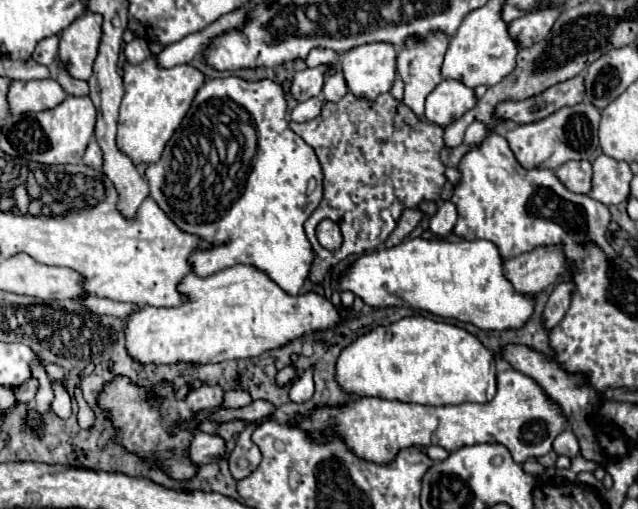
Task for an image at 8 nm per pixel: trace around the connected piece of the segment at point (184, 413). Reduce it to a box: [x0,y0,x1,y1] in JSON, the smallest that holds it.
[100,377,224,481]

